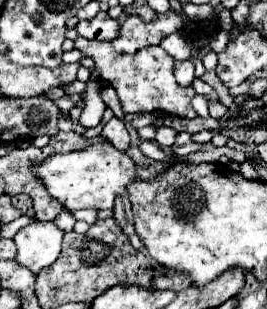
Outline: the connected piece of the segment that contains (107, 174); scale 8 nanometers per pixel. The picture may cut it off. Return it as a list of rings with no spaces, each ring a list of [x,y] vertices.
[[[105,142],[79,152],[49,156],[43,164],[35,168],[35,174],[45,182],[49,194],[57,198],[67,210],[79,210],[79,208],[101,210],[101,208],[113,208],[115,198],[125,192],[129,182],[137,180],[137,166],[125,152]]]

